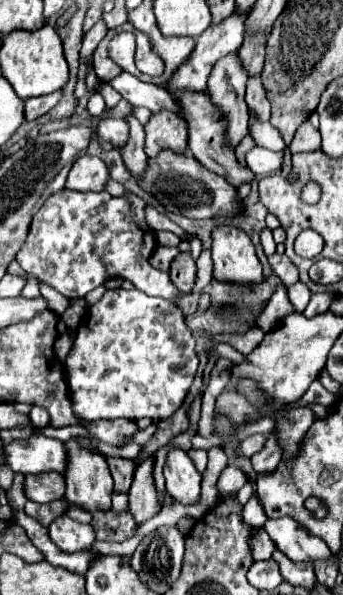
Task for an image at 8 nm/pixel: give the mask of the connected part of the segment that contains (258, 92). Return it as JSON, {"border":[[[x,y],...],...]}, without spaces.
{"border":[[[260,77],[248,79],[248,89],[246,89],[246,103],[248,109],[254,113],[258,121],[268,121],[270,119],[270,103],[266,99],[266,91],[262,87]]]}

